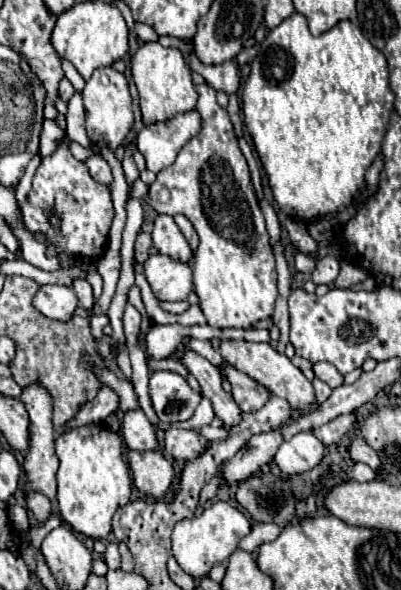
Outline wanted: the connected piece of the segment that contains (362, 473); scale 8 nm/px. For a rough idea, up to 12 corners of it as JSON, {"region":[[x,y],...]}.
{"region":[[352,462],[350,476],[358,482],[374,480],[374,470]]}

